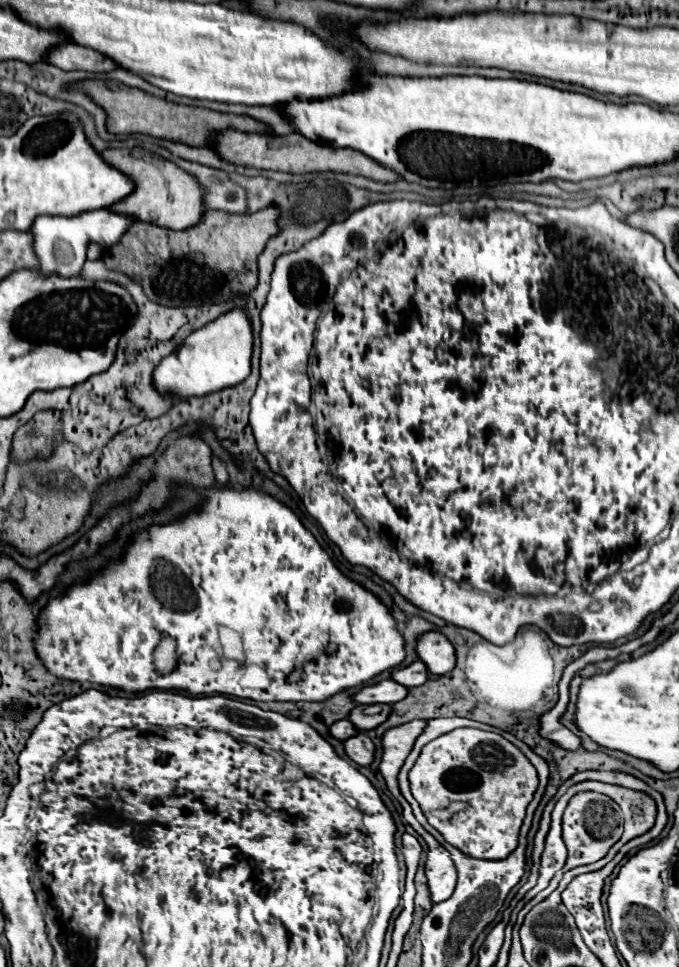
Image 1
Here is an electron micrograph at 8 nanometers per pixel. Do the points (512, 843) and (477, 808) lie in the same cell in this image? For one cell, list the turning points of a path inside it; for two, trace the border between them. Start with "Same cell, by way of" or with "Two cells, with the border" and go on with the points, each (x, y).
Same cell, by way of (510, 839), (501, 839)

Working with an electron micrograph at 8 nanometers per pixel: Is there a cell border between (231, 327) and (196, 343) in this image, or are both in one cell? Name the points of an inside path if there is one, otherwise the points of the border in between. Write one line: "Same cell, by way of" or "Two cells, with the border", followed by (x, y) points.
Same cell, by way of (214, 342)

